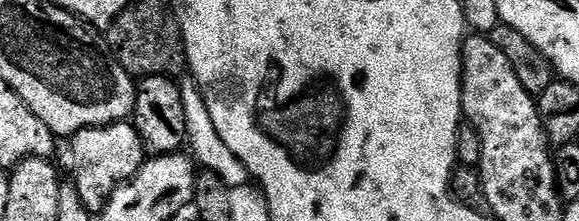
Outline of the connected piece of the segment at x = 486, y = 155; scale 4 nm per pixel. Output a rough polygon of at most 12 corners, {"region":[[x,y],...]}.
{"region":[[488,35],[462,43],[481,195],[541,200],[557,165],[538,101]]}

